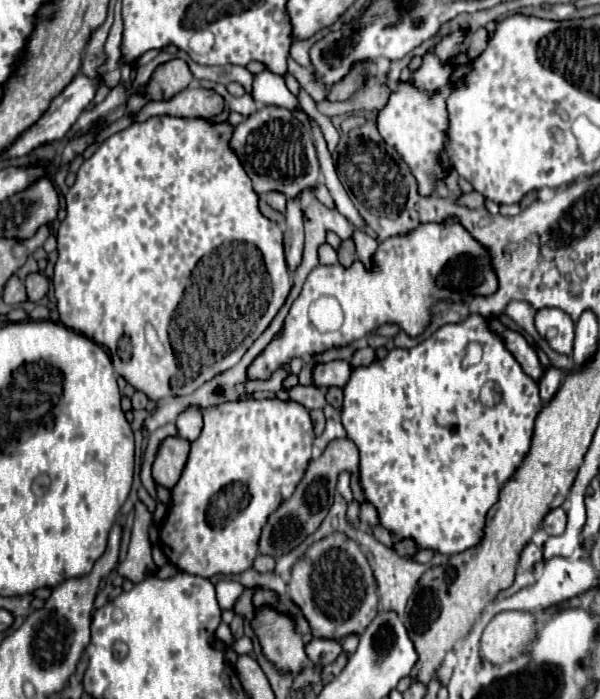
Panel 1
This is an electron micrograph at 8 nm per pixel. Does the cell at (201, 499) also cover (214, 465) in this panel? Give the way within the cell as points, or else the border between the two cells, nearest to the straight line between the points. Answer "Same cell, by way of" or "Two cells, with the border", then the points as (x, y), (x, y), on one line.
Same cell, by way of (202, 482)

